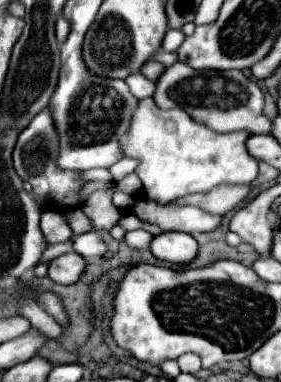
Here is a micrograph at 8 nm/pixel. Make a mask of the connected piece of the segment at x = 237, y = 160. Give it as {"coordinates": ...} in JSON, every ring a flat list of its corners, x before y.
{"coordinates":[[144,98,138,104,138,112,134,112,134,120,130,124,130,136,124,140,124,156,140,160,136,168,138,178,142,180,142,192,148,200,158,204,166,204,174,198,194,194,194,192,208,192,218,184,250,184,258,176,258,160,246,152,246,140,250,134,246,130,236,130,228,134,214,132,202,122,196,122,188,112,182,108,162,110,156,106,154,98]]}

